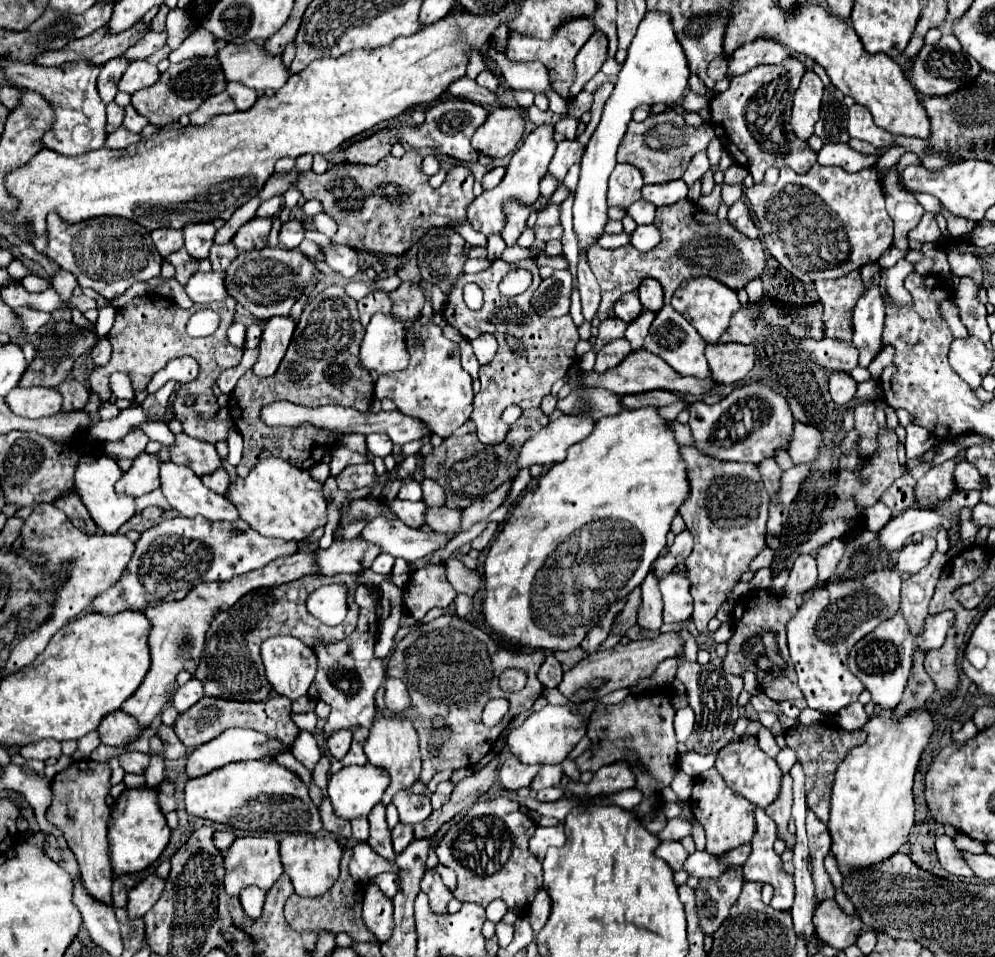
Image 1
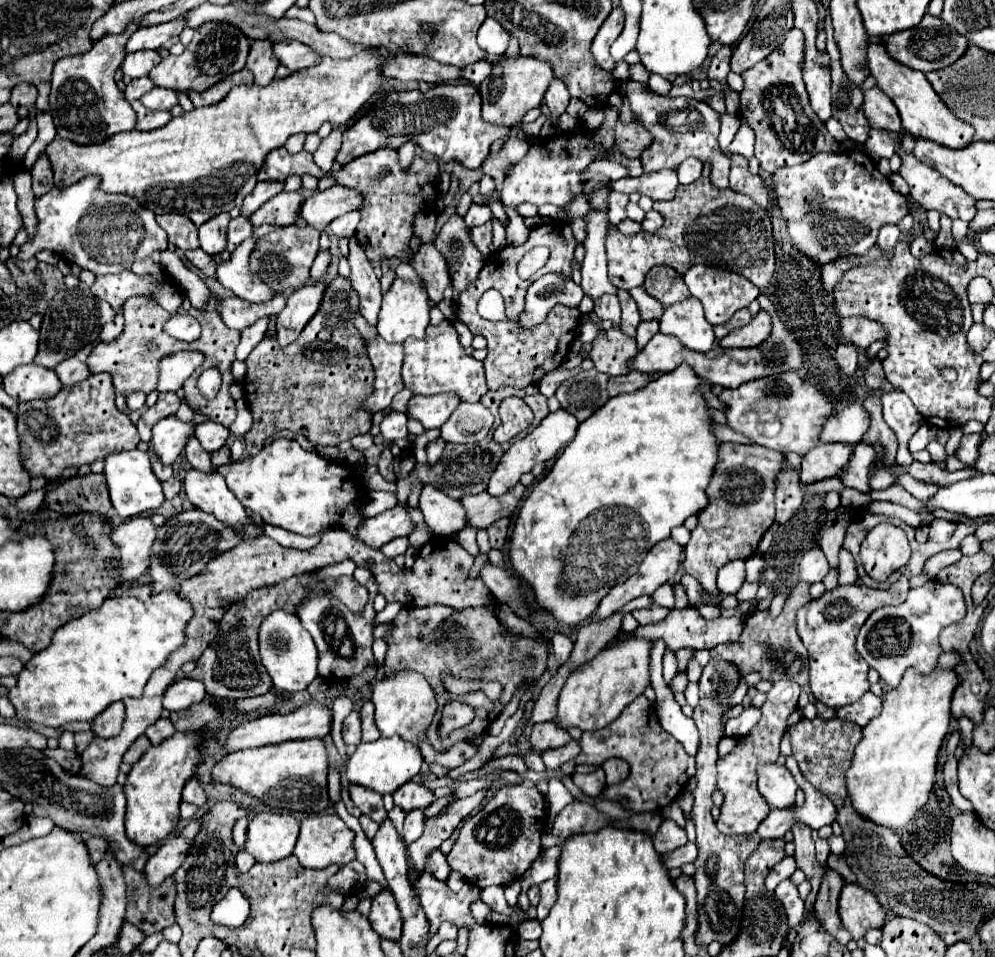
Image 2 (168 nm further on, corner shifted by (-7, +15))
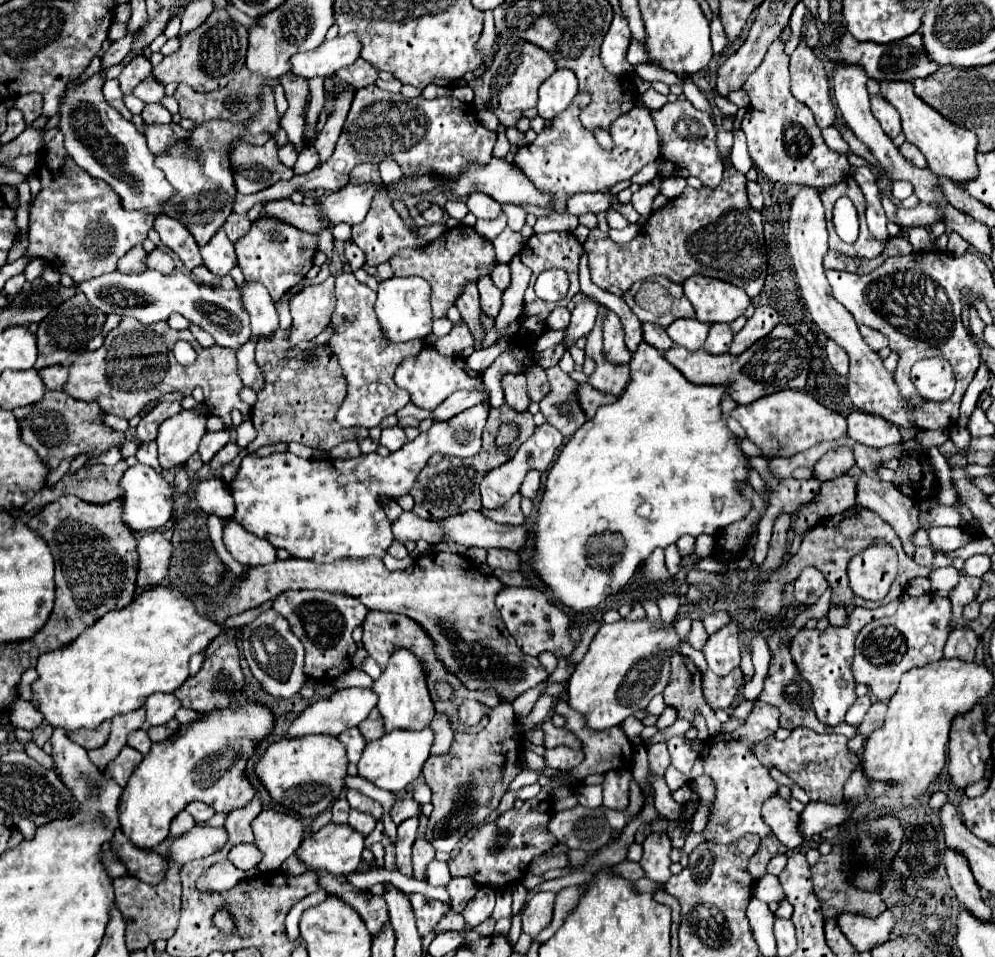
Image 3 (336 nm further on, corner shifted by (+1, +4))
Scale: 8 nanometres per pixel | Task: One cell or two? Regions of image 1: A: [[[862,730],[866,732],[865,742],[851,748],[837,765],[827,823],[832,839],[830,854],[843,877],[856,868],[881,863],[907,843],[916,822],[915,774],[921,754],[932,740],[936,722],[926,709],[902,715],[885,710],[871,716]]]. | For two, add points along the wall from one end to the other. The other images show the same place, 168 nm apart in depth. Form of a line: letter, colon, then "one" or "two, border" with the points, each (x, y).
A: one

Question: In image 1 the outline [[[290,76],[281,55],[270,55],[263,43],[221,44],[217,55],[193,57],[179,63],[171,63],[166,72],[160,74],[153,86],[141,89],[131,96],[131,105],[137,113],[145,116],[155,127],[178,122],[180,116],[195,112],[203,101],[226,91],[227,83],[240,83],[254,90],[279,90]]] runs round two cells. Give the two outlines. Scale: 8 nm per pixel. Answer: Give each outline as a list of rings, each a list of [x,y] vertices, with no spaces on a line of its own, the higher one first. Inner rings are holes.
[[[263,43],[248,44],[221,44],[218,49],[218,63],[221,64],[222,72],[228,82],[240,83],[254,90],[279,90],[290,76],[289,70],[283,64],[281,55],[270,55],[264,50]]]
[[[218,56],[193,57],[179,63],[171,63],[166,72],[160,74],[153,86],[141,89],[131,96],[131,105],[137,113],[145,116],[155,127],[164,127],[167,124],[178,122],[180,116],[195,112],[203,101],[226,91],[228,80],[222,72]]]

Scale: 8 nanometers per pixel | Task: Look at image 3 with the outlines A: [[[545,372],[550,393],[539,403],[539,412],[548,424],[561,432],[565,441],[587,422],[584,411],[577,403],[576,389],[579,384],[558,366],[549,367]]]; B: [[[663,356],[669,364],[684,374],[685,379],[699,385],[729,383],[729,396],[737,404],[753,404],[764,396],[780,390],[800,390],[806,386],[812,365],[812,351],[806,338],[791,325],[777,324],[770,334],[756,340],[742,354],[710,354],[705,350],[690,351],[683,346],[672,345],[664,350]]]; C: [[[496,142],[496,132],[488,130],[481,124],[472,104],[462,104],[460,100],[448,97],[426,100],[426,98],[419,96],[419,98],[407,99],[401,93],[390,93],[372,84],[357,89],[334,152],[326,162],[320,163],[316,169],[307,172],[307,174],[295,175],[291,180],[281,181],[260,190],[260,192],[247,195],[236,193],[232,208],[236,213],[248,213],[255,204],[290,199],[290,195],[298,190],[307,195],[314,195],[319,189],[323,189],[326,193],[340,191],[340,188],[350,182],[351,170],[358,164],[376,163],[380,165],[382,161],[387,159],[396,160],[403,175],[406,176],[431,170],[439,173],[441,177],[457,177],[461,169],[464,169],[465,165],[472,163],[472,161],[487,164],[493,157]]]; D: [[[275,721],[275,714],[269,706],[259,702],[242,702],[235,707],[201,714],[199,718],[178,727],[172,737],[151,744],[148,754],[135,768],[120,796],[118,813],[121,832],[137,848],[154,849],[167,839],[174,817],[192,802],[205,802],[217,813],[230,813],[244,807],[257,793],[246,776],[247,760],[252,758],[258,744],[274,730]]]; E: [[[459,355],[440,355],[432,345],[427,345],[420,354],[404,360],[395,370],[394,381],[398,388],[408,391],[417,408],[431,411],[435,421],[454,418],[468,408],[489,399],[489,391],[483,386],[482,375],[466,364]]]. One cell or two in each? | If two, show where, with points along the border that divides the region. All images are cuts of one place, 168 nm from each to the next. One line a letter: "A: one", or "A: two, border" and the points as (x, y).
A: one
B: one
C: one
D: one
E: two, border (482, 387), (457, 389), (431, 411)

